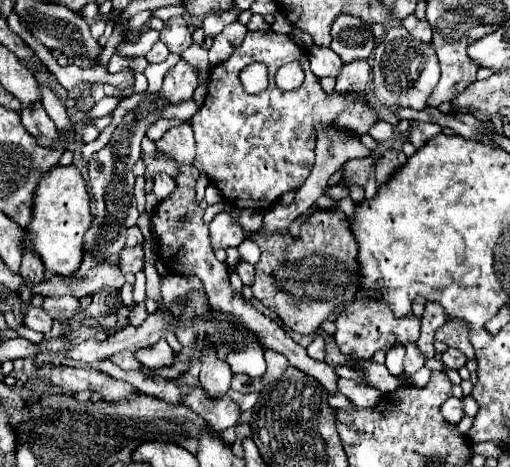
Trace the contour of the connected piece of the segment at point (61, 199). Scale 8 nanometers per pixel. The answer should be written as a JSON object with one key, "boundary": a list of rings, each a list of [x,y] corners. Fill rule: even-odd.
{"boundary":[[[55,165],[45,177],[39,179],[39,185],[33,193],[33,219],[25,227],[25,247],[31,245],[39,253],[45,269],[55,275],[73,275],[81,265],[83,255],[83,235],[89,229],[93,217],[89,213],[89,195],[85,181],[75,165],[61,167]]]}

